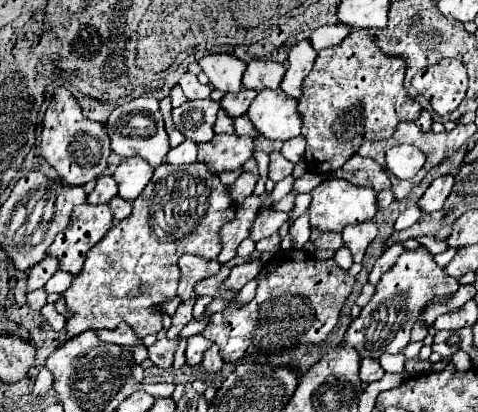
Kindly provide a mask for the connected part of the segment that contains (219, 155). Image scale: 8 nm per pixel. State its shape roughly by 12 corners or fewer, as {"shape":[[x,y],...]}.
{"shape":[[214,135],[198,143],[210,173],[240,169],[254,151],[252,137]]}

